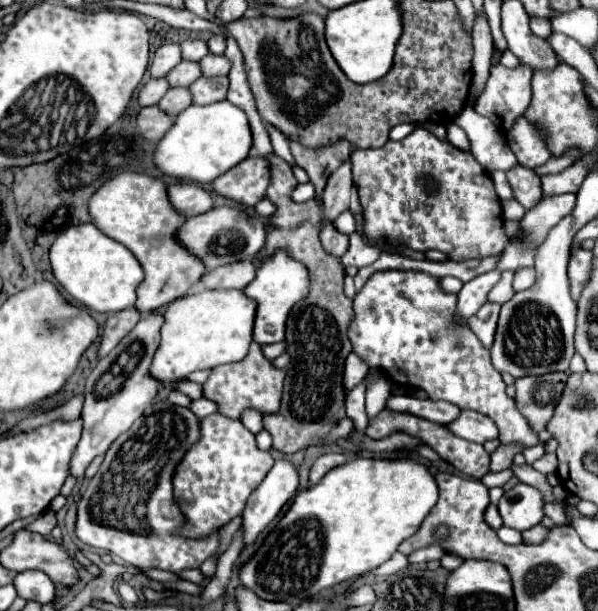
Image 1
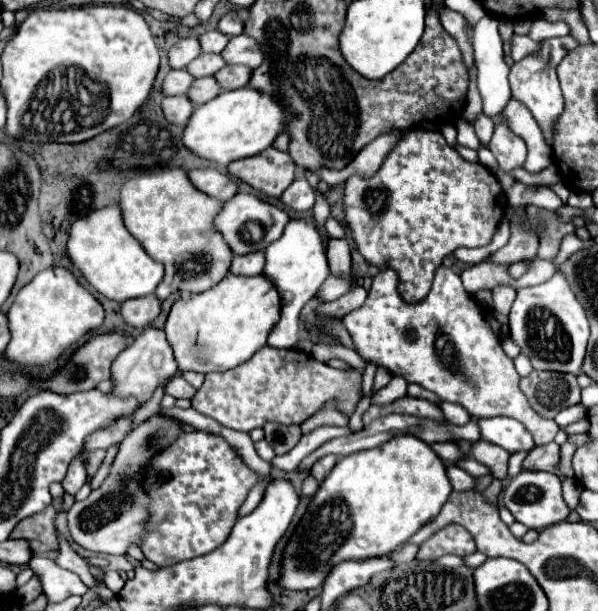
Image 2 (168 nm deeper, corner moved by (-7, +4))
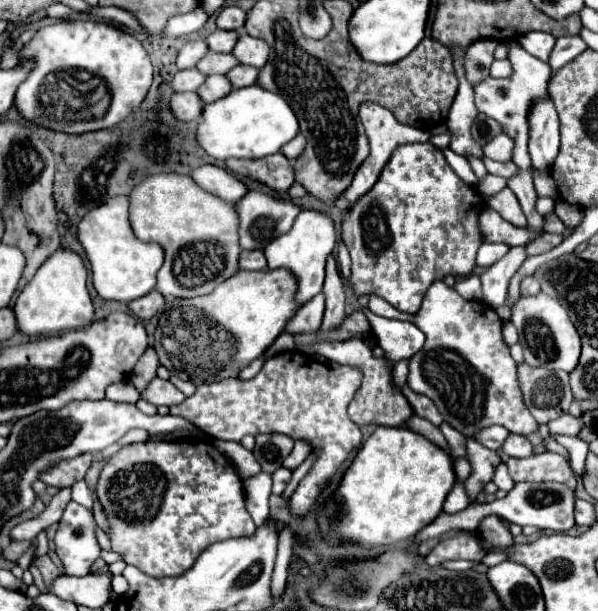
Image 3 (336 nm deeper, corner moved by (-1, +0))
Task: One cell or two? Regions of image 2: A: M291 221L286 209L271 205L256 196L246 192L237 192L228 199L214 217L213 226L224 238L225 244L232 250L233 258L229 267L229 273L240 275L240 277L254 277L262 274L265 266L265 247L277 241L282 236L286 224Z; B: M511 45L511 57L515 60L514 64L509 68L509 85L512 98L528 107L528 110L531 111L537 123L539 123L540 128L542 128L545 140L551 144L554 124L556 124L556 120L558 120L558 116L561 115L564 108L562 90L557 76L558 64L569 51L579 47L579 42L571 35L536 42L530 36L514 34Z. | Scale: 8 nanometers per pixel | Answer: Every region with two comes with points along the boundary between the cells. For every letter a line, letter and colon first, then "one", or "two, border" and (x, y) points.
A: two, border (262, 252), (254, 251), (233, 256)
B: two, border (539, 42), (536, 50), (527, 53), (515, 62)

